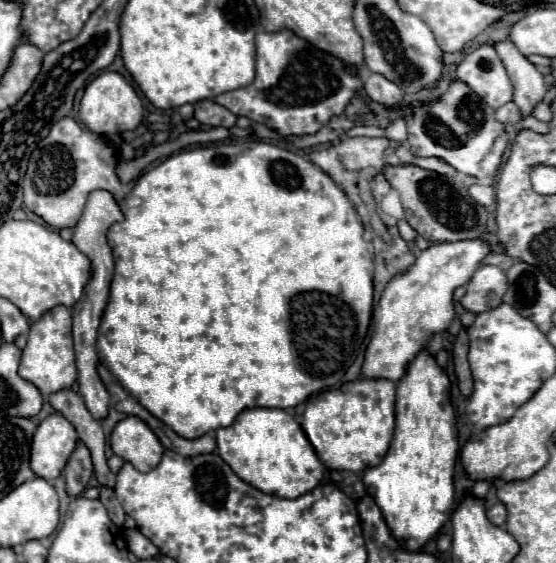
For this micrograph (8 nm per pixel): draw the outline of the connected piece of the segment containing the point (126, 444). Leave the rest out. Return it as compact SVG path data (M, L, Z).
M128 416L116 424L110 436L110 446L116 456L134 464L138 472L156 468L164 452L156 434L136 416Z

